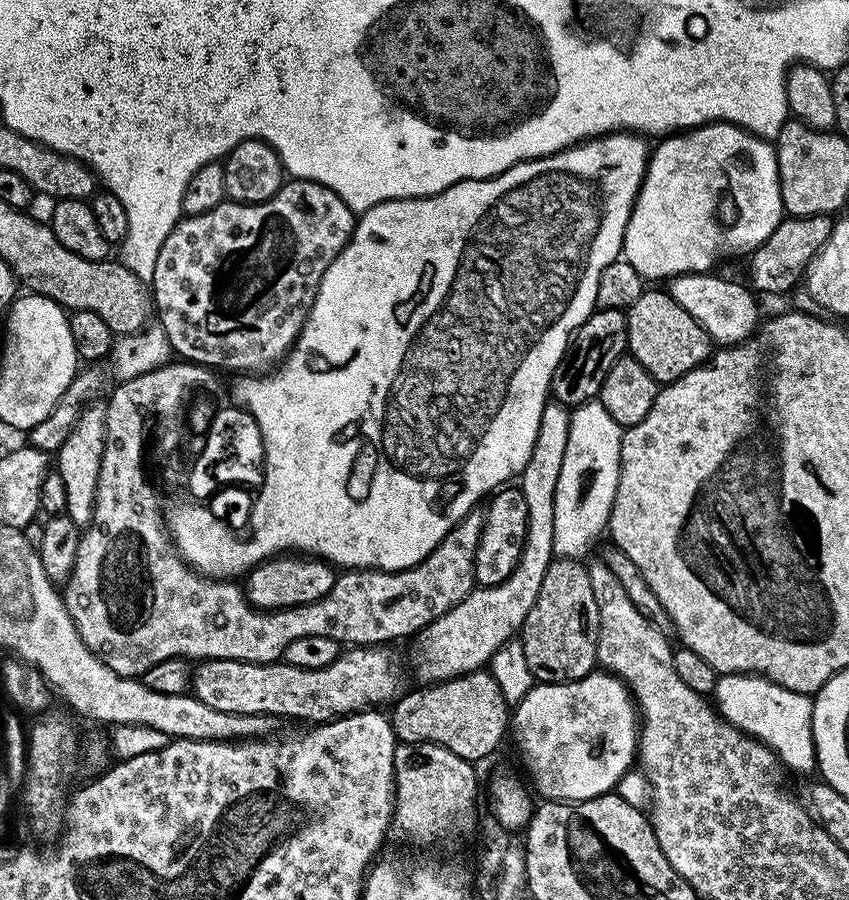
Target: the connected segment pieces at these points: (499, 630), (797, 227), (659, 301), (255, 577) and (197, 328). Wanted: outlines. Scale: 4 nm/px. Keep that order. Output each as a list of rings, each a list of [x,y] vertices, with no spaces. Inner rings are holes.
[[[549,402],[542,410],[534,449],[518,477],[520,493],[522,498],[526,498],[528,533],[522,558],[518,566],[514,566],[514,574],[498,586],[473,587],[472,593],[462,598],[458,606],[416,633],[416,653],[412,656],[412,664],[420,679],[417,681],[439,682],[483,669],[492,655],[513,639],[526,622],[526,614],[530,614],[542,590],[542,578],[546,578],[546,570],[554,559],[554,494],[558,490],[558,474],[566,454],[570,420],[571,415],[565,405]]]
[[[788,216],[781,219],[774,234],[770,234],[770,238],[766,238],[766,242],[759,244],[751,253],[747,277],[751,287],[757,293],[768,288],[770,295],[780,296],[784,288],[794,287],[799,280],[801,283],[808,264],[820,253],[822,246],[826,246],[833,223],[832,216]]]
[[[644,291],[627,308],[626,315],[628,318],[626,322],[626,330],[628,331],[627,355],[633,356],[642,366],[642,370],[646,370],[646,374],[650,374],[656,379],[657,385],[672,384],[678,378],[690,374],[690,370],[706,363],[714,351],[714,342],[706,334],[704,327],[694,318],[690,318],[690,314],[686,314],[686,310],[682,310],[682,306],[678,306],[678,302],[674,302],[674,298],[670,298],[667,291]]]
[[[281,554],[255,564],[243,581],[244,597],[256,608],[275,610],[318,602],[334,586],[338,572],[327,560],[307,554]]]
[[[295,178],[281,183],[280,189],[266,202],[240,204],[237,200],[225,199],[224,203],[214,206],[214,210],[206,214],[185,215],[176,223],[174,230],[166,234],[166,242],[162,242],[162,250],[158,250],[158,262],[154,262],[154,274],[150,281],[154,316],[155,319],[160,319],[157,320],[158,326],[166,334],[173,353],[181,361],[207,366],[212,370],[229,368],[235,374],[264,374],[275,368],[294,346],[318,294],[322,274],[326,274],[330,262],[334,262],[334,258],[338,258],[338,254],[348,244],[352,231],[356,229],[357,219],[357,213],[352,212],[350,206],[346,206],[346,202],[342,202],[342,198],[338,198],[338,194],[334,194],[334,190],[330,190],[325,184]]]

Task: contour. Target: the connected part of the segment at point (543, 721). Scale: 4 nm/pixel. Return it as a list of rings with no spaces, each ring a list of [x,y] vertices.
[[[593,670],[586,678],[575,680],[569,684],[537,683],[528,691],[526,698],[522,698],[522,702],[515,705],[514,732],[515,728],[516,744],[520,747],[521,754],[524,755],[524,764],[528,767],[528,772],[532,775],[537,790],[544,795],[545,801],[566,800],[571,802],[573,800],[589,800],[595,796],[605,796],[607,792],[613,791],[619,785],[620,779],[633,767],[638,756],[638,709],[634,703],[634,697],[620,677],[603,670]]]

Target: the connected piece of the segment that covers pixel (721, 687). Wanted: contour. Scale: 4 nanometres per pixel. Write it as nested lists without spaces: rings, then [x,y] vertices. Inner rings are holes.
[[[724,674],[716,681],[714,704],[721,717],[733,724],[735,728],[751,734],[755,739],[765,743],[781,761],[793,764],[800,772],[808,772],[817,767],[816,743],[812,737],[812,700],[803,692],[791,692],[763,676],[751,674]]]

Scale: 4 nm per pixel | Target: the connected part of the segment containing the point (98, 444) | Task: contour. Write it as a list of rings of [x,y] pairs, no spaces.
[[[89,402],[80,410],[80,417],[70,430],[66,442],[62,442],[54,456],[54,468],[62,474],[66,486],[64,512],[75,524],[87,526],[94,514],[94,498],[98,490],[98,470],[102,470],[102,450],[106,442],[106,407],[103,403]]]

